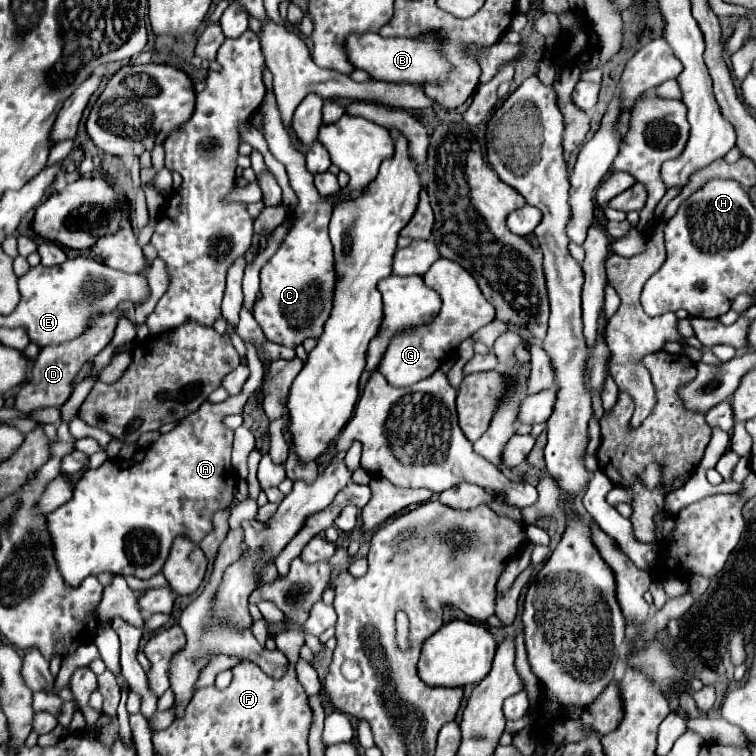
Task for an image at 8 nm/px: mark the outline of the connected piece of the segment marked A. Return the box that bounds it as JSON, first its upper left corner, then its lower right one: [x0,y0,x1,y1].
[46,344,264,586]

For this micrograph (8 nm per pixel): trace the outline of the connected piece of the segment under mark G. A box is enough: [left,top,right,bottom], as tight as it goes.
[378,258,494,386]

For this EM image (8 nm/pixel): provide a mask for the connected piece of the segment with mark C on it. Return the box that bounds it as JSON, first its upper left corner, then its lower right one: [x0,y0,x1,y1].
[254,92,336,348]

